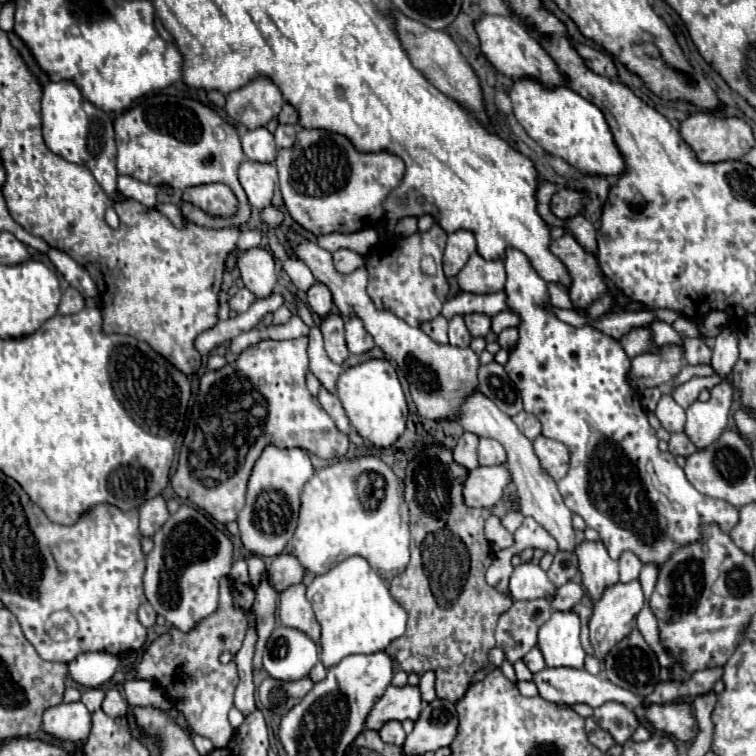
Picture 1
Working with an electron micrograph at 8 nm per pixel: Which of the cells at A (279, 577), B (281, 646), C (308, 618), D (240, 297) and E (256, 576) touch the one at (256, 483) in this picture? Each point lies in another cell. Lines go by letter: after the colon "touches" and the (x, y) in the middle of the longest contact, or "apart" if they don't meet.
A: touches (277, 555)
B: apart
C: apart
D: apart
E: touches (258, 556)

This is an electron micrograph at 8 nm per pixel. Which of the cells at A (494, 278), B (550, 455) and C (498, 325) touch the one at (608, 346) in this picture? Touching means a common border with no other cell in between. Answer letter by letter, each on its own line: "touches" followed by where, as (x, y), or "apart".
A: touches (505, 274)
B: touches (567, 449)
C: touches (515, 315)

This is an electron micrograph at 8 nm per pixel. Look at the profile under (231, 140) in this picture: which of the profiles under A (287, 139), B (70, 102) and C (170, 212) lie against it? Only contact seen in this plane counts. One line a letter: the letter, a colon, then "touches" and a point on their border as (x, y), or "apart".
A: apart
B: touches (115, 145)
C: touches (175, 205)

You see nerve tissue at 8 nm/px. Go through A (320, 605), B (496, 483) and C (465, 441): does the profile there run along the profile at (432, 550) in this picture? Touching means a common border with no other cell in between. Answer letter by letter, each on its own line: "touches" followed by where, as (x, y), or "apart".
A: touches (405, 613)
B: touches (463, 498)
C: touches (457, 462)

